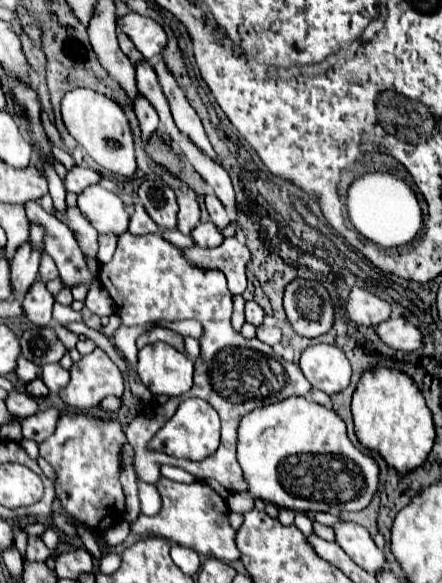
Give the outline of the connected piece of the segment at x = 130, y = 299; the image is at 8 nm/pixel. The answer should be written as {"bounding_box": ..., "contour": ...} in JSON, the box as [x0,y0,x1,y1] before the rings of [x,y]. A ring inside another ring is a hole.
{"bounding_box":[98,232,312,492],"contour":[[[124,232],[118,238],[118,246],[112,260],[100,264],[98,280],[114,300],[118,316],[124,326],[136,326],[154,320],[194,318],[204,328],[204,334],[200,338],[200,356],[196,360],[192,390],[186,392],[184,396],[168,398],[164,406],[162,404],[148,406],[126,428],[126,440],[136,452],[134,466],[142,472],[150,472],[154,464],[170,464],[190,472],[198,480],[212,478],[230,492],[246,492],[248,484],[242,478],[242,470],[236,462],[236,428],[240,424],[240,418],[250,410],[254,410],[256,406],[260,408],[266,404],[274,404],[290,396],[306,396],[312,390],[312,386],[304,378],[302,370],[294,362],[278,358],[274,350],[264,342],[256,340],[256,346],[248,346],[250,340],[242,338],[240,332],[236,332],[230,324],[232,294],[228,292],[226,276],[218,270],[208,272],[192,266],[188,260],[184,260],[182,252],[176,246],[172,246],[160,236],[160,232],[144,236]],[[192,396],[208,400],[220,414],[222,440],[218,450],[202,462],[180,460],[156,450],[148,450],[148,442],[164,426],[164,422],[172,418],[178,404]]]}

